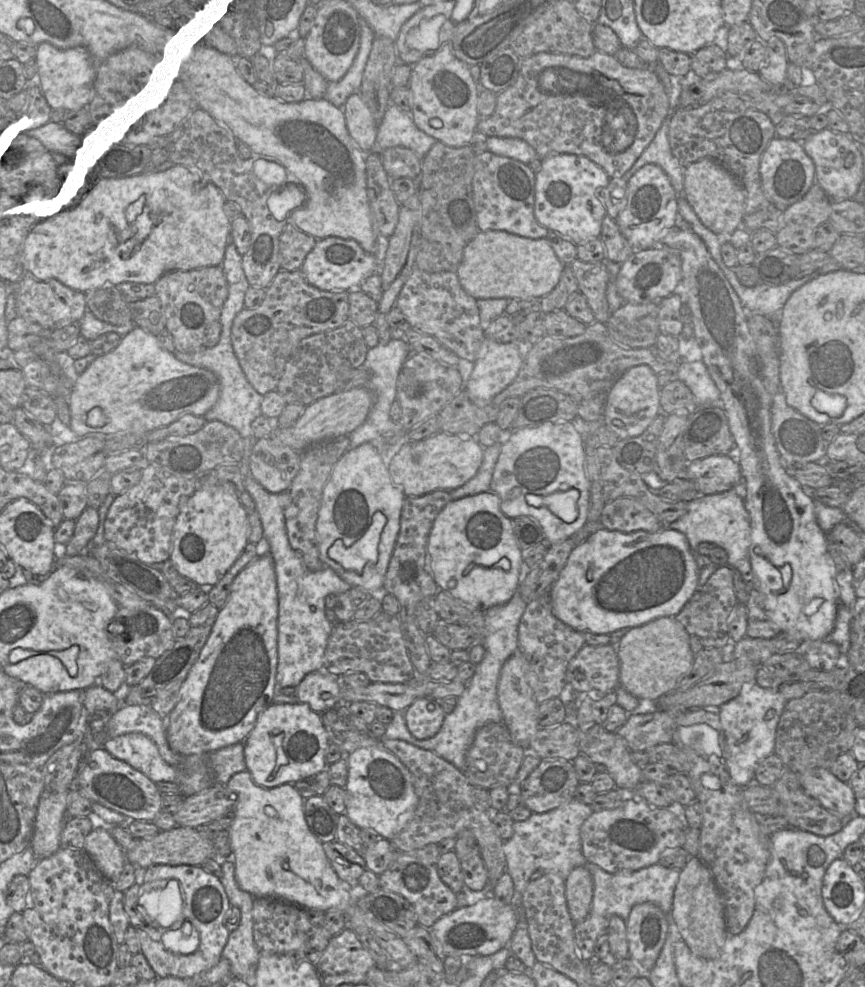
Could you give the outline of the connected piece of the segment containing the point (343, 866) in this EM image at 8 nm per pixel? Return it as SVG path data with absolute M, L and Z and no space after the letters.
M337 839L323 843L323 847L338 877L350 887L357 886L360 876L367 870L363 854L359 854Z

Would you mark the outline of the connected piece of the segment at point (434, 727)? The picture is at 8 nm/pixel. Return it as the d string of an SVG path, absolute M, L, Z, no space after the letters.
M431 696L417 698L404 711L407 728L416 739L435 736L443 724L445 715L441 700Z

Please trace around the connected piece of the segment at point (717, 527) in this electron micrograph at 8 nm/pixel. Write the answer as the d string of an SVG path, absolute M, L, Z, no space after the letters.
M741 481L733 489L718 494L700 495L687 502L687 512L680 519L666 527L684 534L693 552L703 542L723 548L727 552L726 565L737 569L745 582L747 592L757 589L757 580L750 561L751 526L750 517L744 505L745 486Z

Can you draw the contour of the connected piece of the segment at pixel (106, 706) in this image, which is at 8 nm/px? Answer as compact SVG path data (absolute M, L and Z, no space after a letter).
M99 683L88 687L82 692L83 706L89 713L99 710L107 710L114 713L117 710L130 705L150 705L151 697L144 698L138 691L131 691L130 687L123 685L116 692L112 693Z

